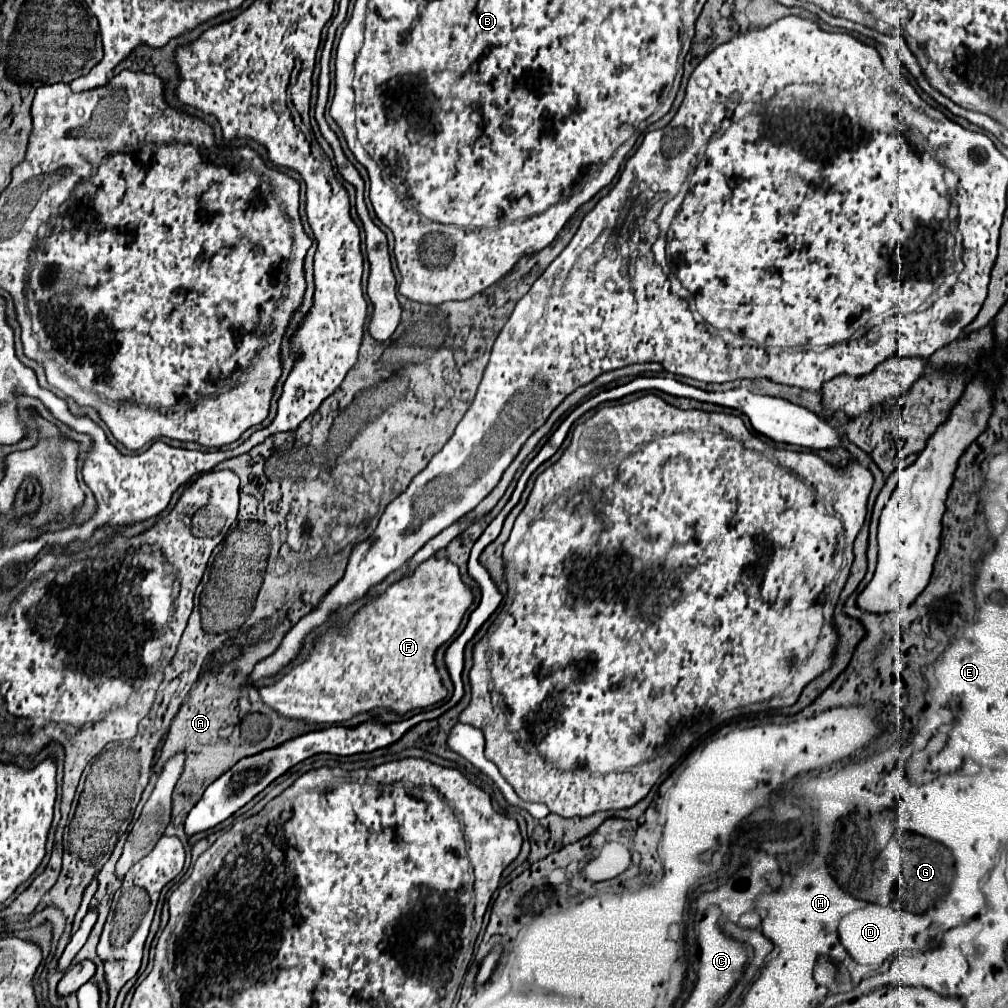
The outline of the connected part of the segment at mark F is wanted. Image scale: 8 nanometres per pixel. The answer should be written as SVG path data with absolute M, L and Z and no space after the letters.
M432 557L430 561L418 565L412 575L404 575L384 593L378 593L372 601L358 609L348 625L330 627L322 633L304 663L288 671L276 683L258 689L262 703L284 719L302 721L306 725L334 725L364 711L372 715L386 709L396 715L406 715L412 709L430 707L446 697L446 687L442 685L434 663L436 651L456 633L472 601L472 589L460 579L458 567L444 557Z

